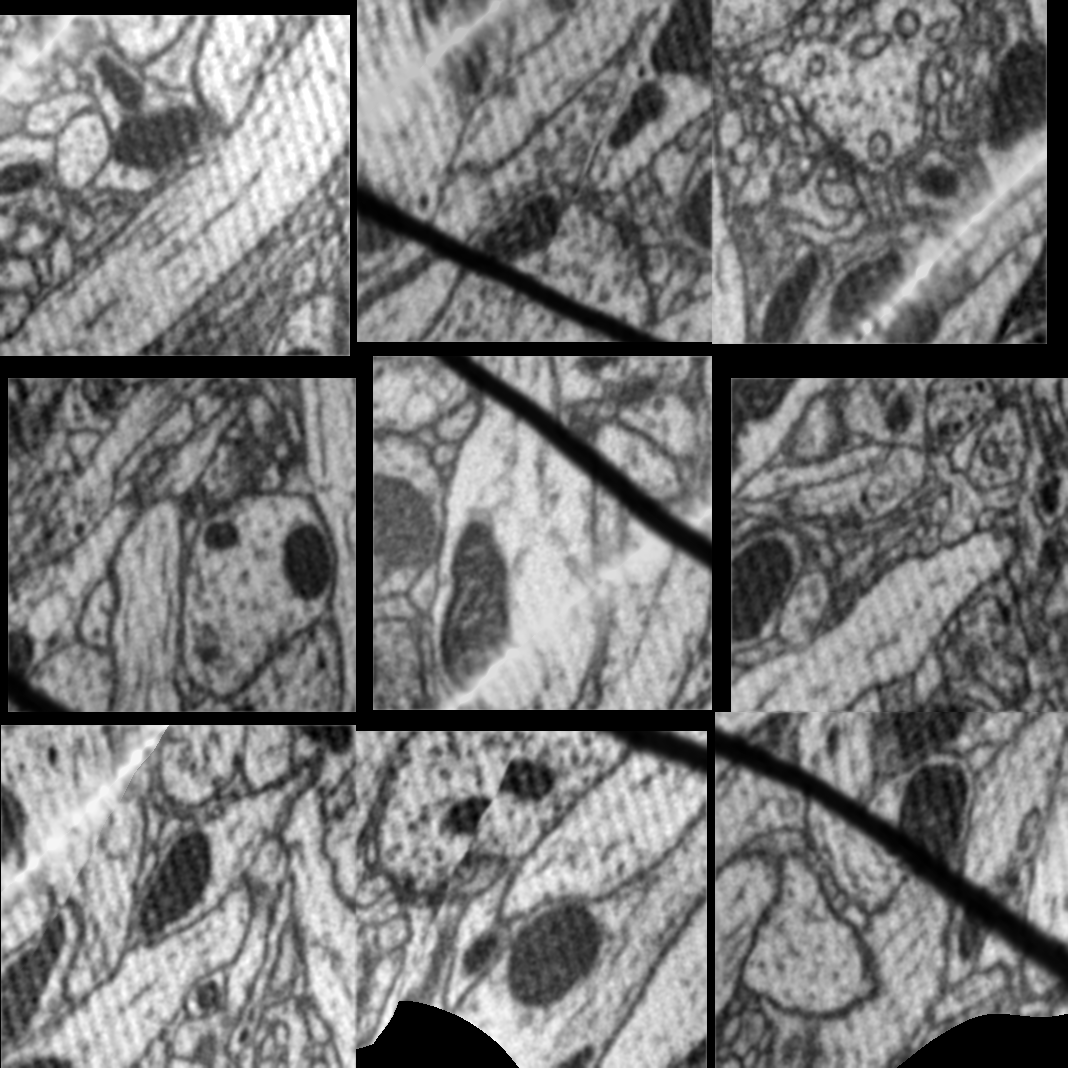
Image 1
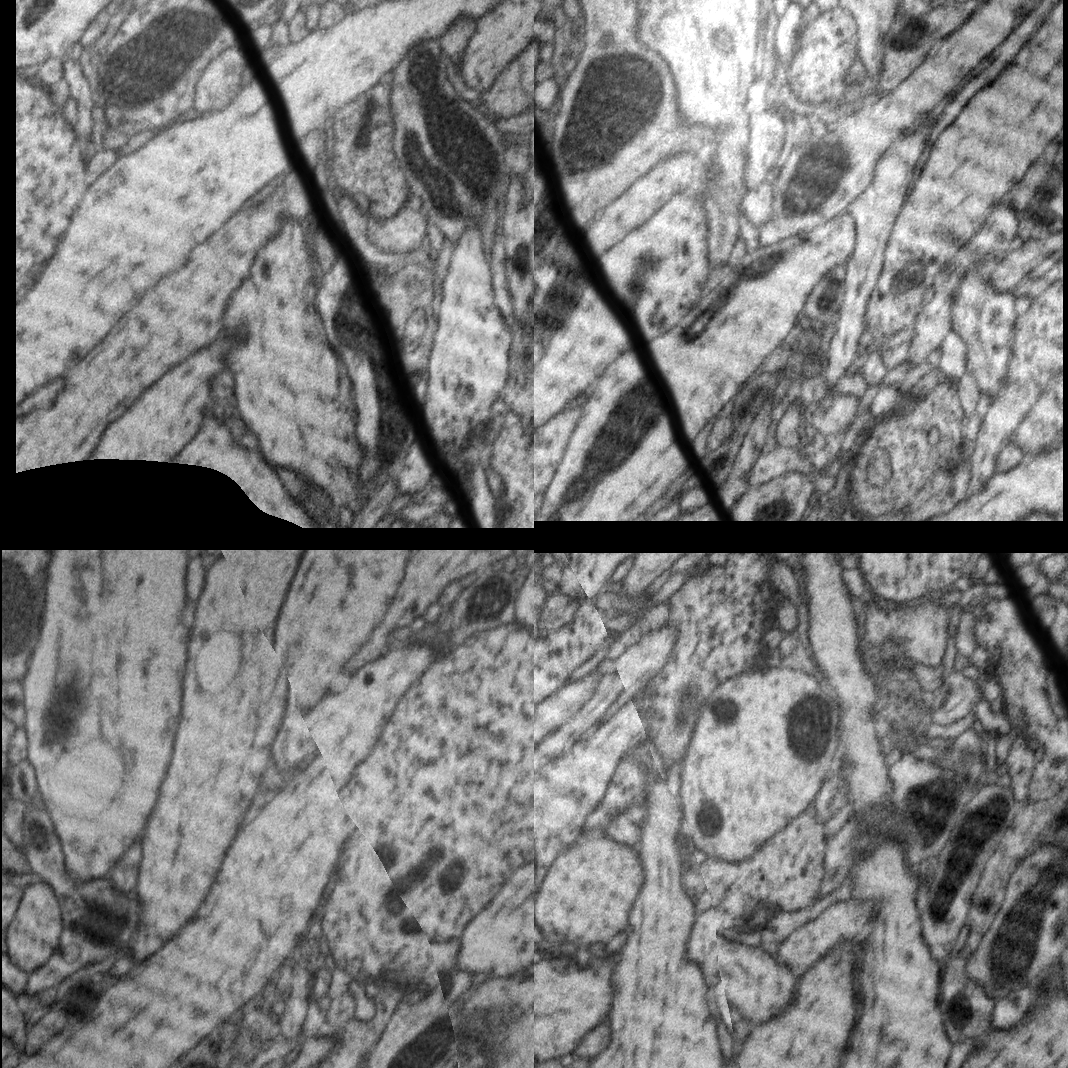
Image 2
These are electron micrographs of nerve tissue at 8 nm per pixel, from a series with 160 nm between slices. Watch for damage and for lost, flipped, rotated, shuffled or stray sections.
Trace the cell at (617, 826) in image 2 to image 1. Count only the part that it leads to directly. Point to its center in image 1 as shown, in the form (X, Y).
(98, 612)

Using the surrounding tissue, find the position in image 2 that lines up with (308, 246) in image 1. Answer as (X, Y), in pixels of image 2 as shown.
(278, 1003)

